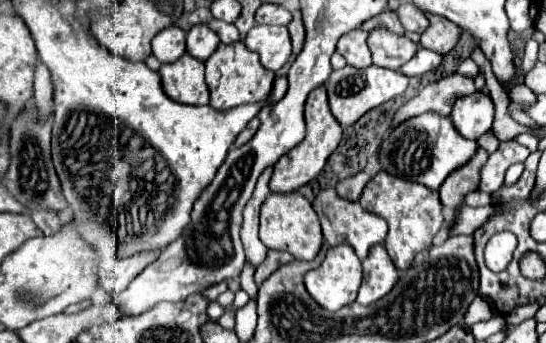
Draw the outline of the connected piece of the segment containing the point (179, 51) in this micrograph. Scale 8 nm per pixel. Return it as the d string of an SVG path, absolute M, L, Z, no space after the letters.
M169 26L159 36L153 38L153 56L161 64L171 64L179 60L187 50L185 50L185 32L177 26Z

